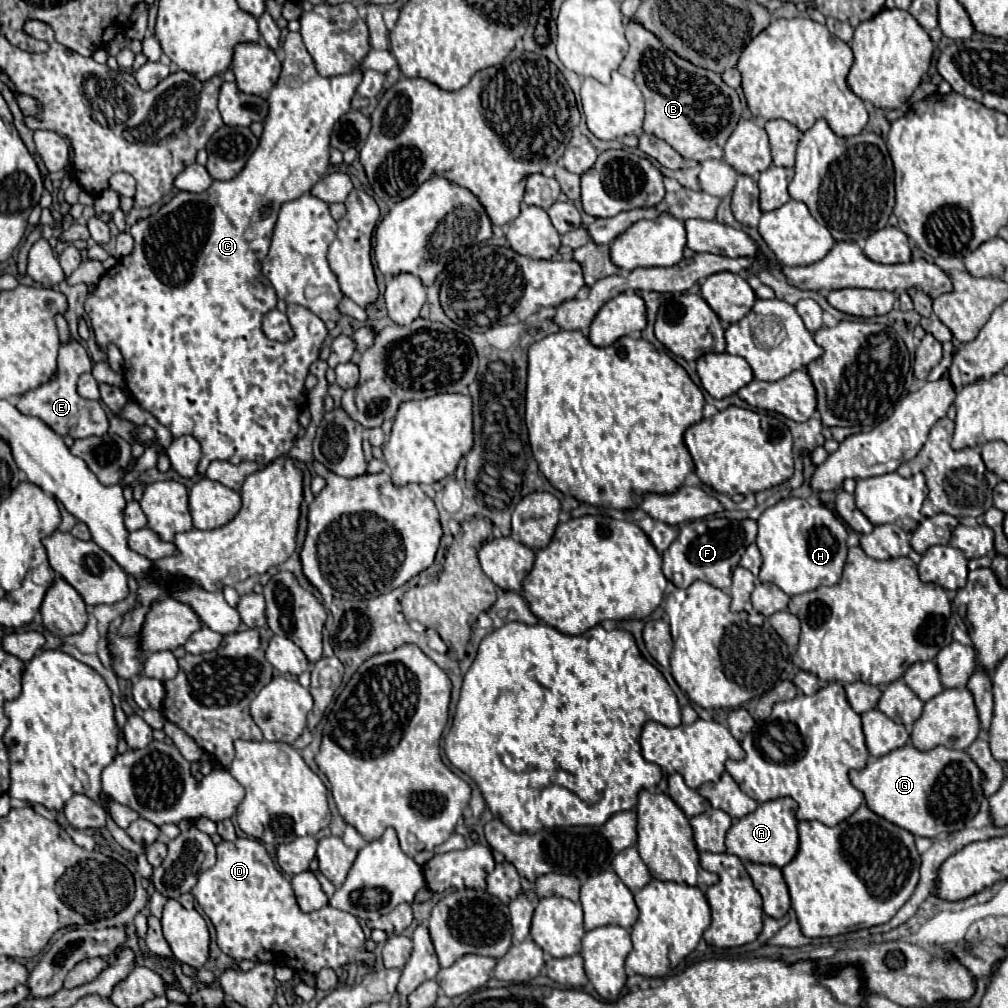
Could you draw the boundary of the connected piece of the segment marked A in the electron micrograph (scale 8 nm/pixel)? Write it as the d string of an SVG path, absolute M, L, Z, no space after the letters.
M781 797L775 801L761 803L753 813L733 821L727 833L727 853L737 855L741 861L753 863L769 863L775 867L785 867L799 849L799 833L797 833L797 801L791 797Z

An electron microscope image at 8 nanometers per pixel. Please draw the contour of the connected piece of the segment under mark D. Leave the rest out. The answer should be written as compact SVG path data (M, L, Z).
M235 839L233 843L223 841L217 845L217 863L201 873L197 887L191 891L205 911L205 915L211 919L217 931L217 945L223 953L231 955L235 961L249 959L249 961L261 961L261 963L273 963L273 965L287 965L291 969L303 969L307 973L319 973L323 967L339 969L349 961L373 961L373 953L365 949L365 935L355 915L333 909L331 905L301 913L297 907L291 883L285 881L285 877L275 869L273 859L265 851L265 847L255 839Z

